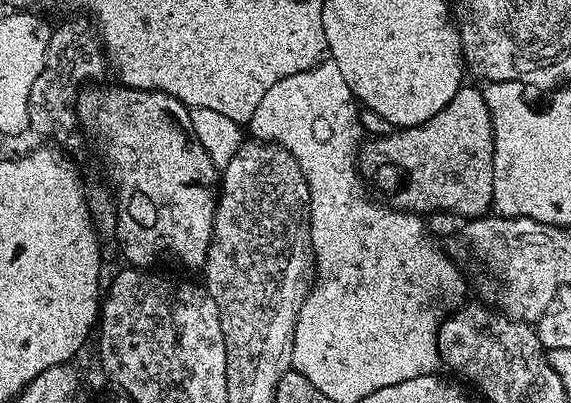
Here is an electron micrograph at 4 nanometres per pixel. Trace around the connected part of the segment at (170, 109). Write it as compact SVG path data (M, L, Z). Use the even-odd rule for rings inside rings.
M118 83L108 88L87 86L80 91L77 111L82 131L99 143L107 172L117 189L117 240L123 243L123 256L131 266L155 266L162 256L180 260L187 268L202 269L211 245L215 201L217 199L217 169L205 154L205 146L193 134L191 113L177 98L164 92L146 92Z

